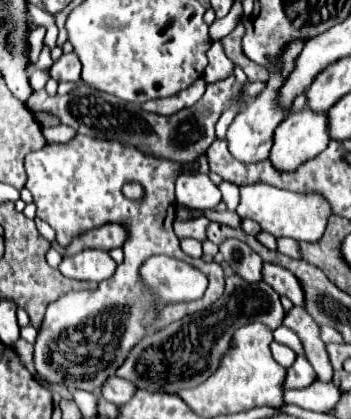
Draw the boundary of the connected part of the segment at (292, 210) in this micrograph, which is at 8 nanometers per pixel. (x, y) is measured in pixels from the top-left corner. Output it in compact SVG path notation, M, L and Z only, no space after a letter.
M252 184L252 186L240 186L240 204L236 212L242 218L256 220L262 230L270 232L272 236L288 236L298 242L318 242L324 236L324 228L328 218L332 214L329 204L322 200L322 196L306 196L298 192L278 190L270 184Z

